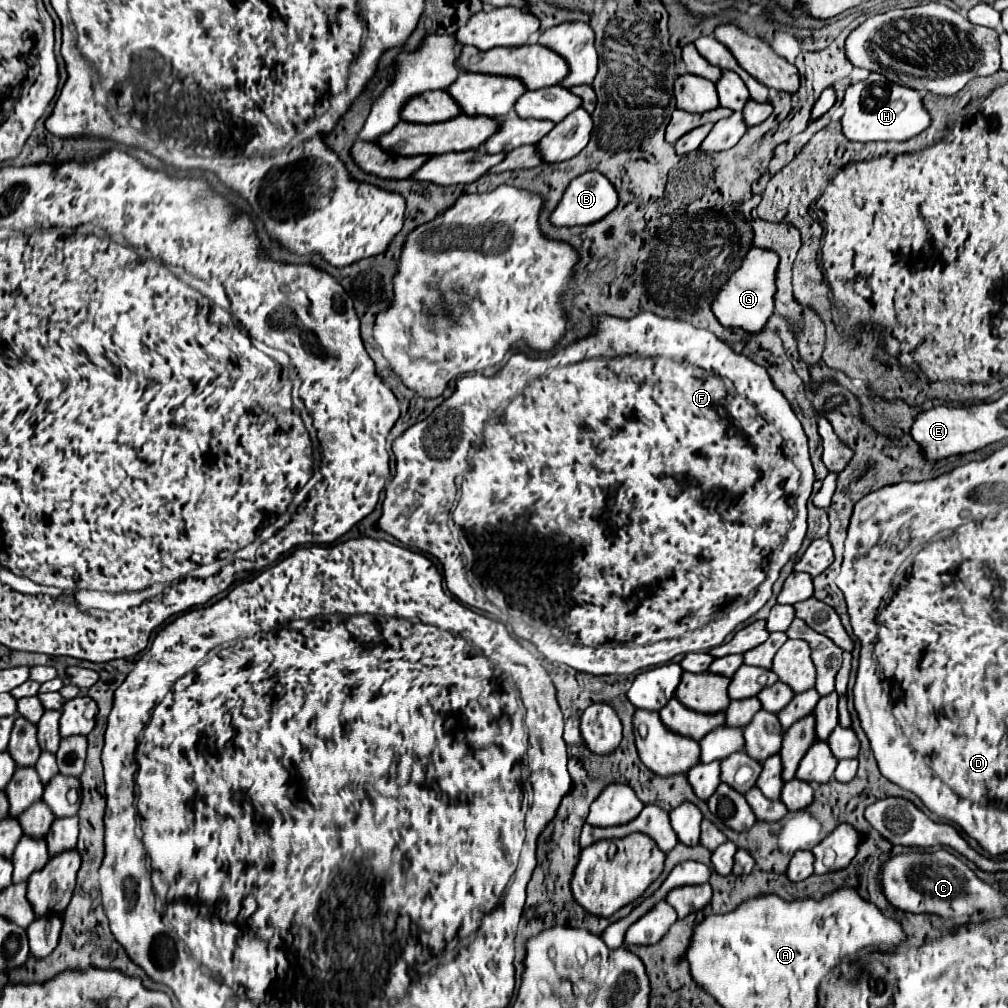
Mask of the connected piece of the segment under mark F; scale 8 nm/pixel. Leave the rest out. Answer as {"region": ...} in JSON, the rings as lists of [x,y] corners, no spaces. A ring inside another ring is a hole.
{"region":[[[642,311],[642,313],[638,313],[638,315],[634,315],[634,317],[630,317],[630,319],[622,319],[622,317],[614,317],[614,315],[604,315],[604,313],[602,313],[602,315],[594,315],[594,317],[592,317],[592,333],[590,333],[590,335],[588,335],[588,337],[584,337],[584,339],[580,339],[580,341],[576,341],[576,343],[572,343],[572,345],[568,345],[568,347],[564,347],[564,349],[560,349],[560,351],[558,351],[558,353],[554,353],[554,355],[548,355],[548,357],[538,357],[538,359],[530,359],[530,357],[526,357],[526,355],[522,355],[522,353],[516,353],[516,355],[512,355],[512,357],[510,357],[510,359],[508,359],[508,363],[506,363],[506,365],[504,365],[504,367],[502,367],[502,369],[500,369],[500,371],[498,371],[498,373],[496,373],[496,375],[494,375],[494,377],[484,377],[484,375],[480,375],[480,373],[476,373],[476,375],[464,375],[464,377],[458,377],[458,379],[456,379],[456,389],[454,389],[454,395],[452,395],[452,397],[448,397],[448,399],[444,399],[444,401],[442,401],[442,403],[440,403],[440,405],[438,405],[438,407],[436,407],[436,409],[434,409],[434,411],[432,411],[432,413],[430,413],[430,415],[428,415],[428,417],[426,417],[426,419],[424,419],[424,421],[418,421],[418,423],[416,423],[416,425],[412,425],[412,427],[410,427],[410,429],[406,429],[406,431],[404,431],[404,433],[402,433],[402,435],[400,435],[400,437],[398,437],[398,439],[396,439],[396,441],[394,441],[394,443],[392,443],[392,451],[394,451],[394,457],[396,457],[396,475],[394,475],[394,477],[392,477],[392,481],[390,481],[390,485],[388,485],[388,489],[386,489],[386,499],[384,499],[384,503],[382,503],[382,517],[380,517],[380,529],[384,529],[384,531],[386,531],[386,533],[392,533],[392,535],[394,535],[394,537],[396,537],[396,539],[398,539],[398,541],[400,541],[400,543],[402,543],[402,545],[406,545],[406,547],[414,547],[414,549],[418,549],[418,551],[422,551],[422,553],[428,553],[428,555],[434,555],[434,557],[436,557],[436,559],[438,559],[438,561],[440,561],[440,563],[442,563],[442,567],[444,567],[444,577],[446,577],[446,587],[448,587],[448,591],[450,591],[450,593],[452,593],[452,595],[454,595],[454,597],[458,597],[458,599],[460,599],[460,601],[462,601],[462,603],[466,603],[466,605],[470,605],[470,607],[476,607],[476,609],[482,609],[482,611],[486,611],[486,613],[490,613],[490,615],[494,615],[494,617],[496,617],[496,619],[498,619],[498,621],[502,621],[502,623],[504,623],[504,625],[510,625],[510,627],[512,627],[512,631],[514,631],[514,635],[516,635],[516,637],[520,637],[520,639],[526,639],[526,641],[530,641],[530,643],[534,643],[534,645],[536,645],[536,649],[538,649],[538,651],[540,651],[540,653],[542,653],[542,655],[544,655],[544,657],[546,657],[546,659],[548,659],[548,661],[558,661],[558,663],[566,663],[566,665],[570,665],[570,667],[574,667],[574,669],[576,669],[576,671],[584,671],[584,673],[590,673],[590,675],[610,675],[610,673],[616,673],[616,675],[630,675],[630,673],[636,673],[636,671],[642,671],[642,669],[646,669],[646,667],[654,667],[654,665],[662,665],[662,663],[668,663],[668,661],[670,661],[670,659],[674,659],[674,657],[676,657],[676,655],[686,655],[686,653],[696,653],[696,651],[708,651],[708,649],[712,649],[712,647],[718,647],[718,645],[722,645],[722,643],[724,643],[724,639],[726,639],[726,637],[728,637],[728,635],[730,635],[730,633],[732,633],[732,631],[734,631],[734,629],[736,629],[736,627],[738,627],[738,625],[740,625],[740,623],[744,623],[744,621],[746,621],[746,619],[748,619],[748,617],[752,617],[752,615],[754,615],[754,613],[756,613],[756,611],[758,611],[758,609],[760,609],[760,607],[762,607],[762,605],[764,605],[764,603],[766,603],[766,601],[768,601],[768,599],[770,599],[770,595],[772,595],[772,583],[774,583],[774,581],[776,581],[776,579],[778,579],[778,573],[780,573],[780,569],[782,569],[782,567],[784,567],[784,565],[786,565],[786,563],[788,563],[788,561],[790,561],[790,557],[792,557],[792,555],[794,555],[794,553],[796,553],[796,551],[798,551],[798,549],[800,549],[800,545],[802,545],[802,541],[804,541],[804,535],[806,535],[806,501],[808,501],[808,497],[810,497],[810,493],[812,493],[812,483],[814,483],[814,469],[812,469],[812,461],[810,461],[810,453],[808,453],[808,437],[806,437],[806,433],[804,433],[804,429],[802,429],[802,423],[800,423],[800,421],[798,421],[798,417],[796,417],[796,413],[794,413],[794,411],[792,411],[792,407],[790,407],[790,403],[788,403],[788,401],[786,401],[786,397],[784,397],[784,395],[782,395],[782,393],[780,393],[780,391],[778,391],[778,389],[776,389],[776,387],[774,387],[774,385],[772,385],[772,381],[770,381],[770,377],[768,377],[768,373],[766,373],[766,369],[764,369],[764,367],[760,367],[760,365],[756,365],[756,363],[754,363],[754,361],[752,361],[752,359],[748,359],[748,357],[746,357],[746,355],[740,355],[740,353],[734,353],[734,351],[732,351],[732,349],[730,349],[730,347],[728,347],[728,345],[726,345],[726,343],[724,343],[724,341],[720,341],[720,339],[718,339],[718,337],[716,337],[716,335],[714,335],[714,333],[710,333],[710,331],[708,331],[708,329],[698,329],[698,327],[692,327],[692,325],[690,325],[690,323],[684,323],[684,321],[680,321],[680,319],[664,319],[664,317],[660,317],[660,315],[654,315],[654,313],[650,313],[650,311]],[[472,440],[482,440],[482,441],[480,441],[480,445],[478,445],[478,441],[474,441],[474,453],[472,453],[472,459],[470,459],[470,471],[468,471],[468,473],[466,473],[466,455],[468,455],[468,451],[470,451],[470,443],[472,443]],[[462,473],[466,473],[466,475],[464,475],[464,481],[462,481],[462,497],[460,497],[460,501],[458,501],[458,507],[456,507],[456,509],[454,509],[454,521],[456,521],[456,523],[458,523],[458,525],[460,525],[460,527],[462,527],[462,531],[464,531],[464,535],[466,535],[466,539],[468,539],[468,543],[470,543],[470,547],[472,547],[472,567],[470,567],[470,569],[468,569],[468,579],[466,579],[466,569],[464,569],[464,561],[462,561],[462,557],[461,557],[461,552],[460,552],[460,550],[459,550],[459,549],[458,549],[458,545],[456,545],[456,541],[454,541],[454,539],[452,539],[452,533],[450,533],[450,529],[448,529],[448,515],[450,515],[450,511],[452,511],[452,507],[454,507],[454,497],[456,497],[456,485],[454,485],[454,479],[456,479],[456,475],[462,475]]]}

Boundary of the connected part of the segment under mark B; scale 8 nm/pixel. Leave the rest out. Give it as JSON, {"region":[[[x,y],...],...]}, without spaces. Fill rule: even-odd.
{"region":[[[598,171],[576,177],[564,191],[558,207],[550,213],[554,227],[590,225],[606,217],[618,205],[614,185]]]}

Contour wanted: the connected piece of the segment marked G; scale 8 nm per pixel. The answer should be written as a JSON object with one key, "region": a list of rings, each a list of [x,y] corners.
{"region":[[[750,247],[750,251],[742,257],[742,265],[738,271],[730,275],[730,279],[720,287],[712,301],[712,313],[724,327],[740,327],[746,333],[760,333],[768,319],[774,313],[774,293],[776,293],[776,269],[780,257],[774,251],[766,251],[762,247]]]}

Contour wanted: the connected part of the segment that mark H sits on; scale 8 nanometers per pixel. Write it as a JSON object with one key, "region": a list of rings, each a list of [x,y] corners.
{"region":[[[870,73],[866,81],[850,85],[840,107],[844,109],[844,115],[840,117],[842,133],[848,141],[906,141],[930,125],[922,95],[914,89],[886,81],[882,73]]]}

